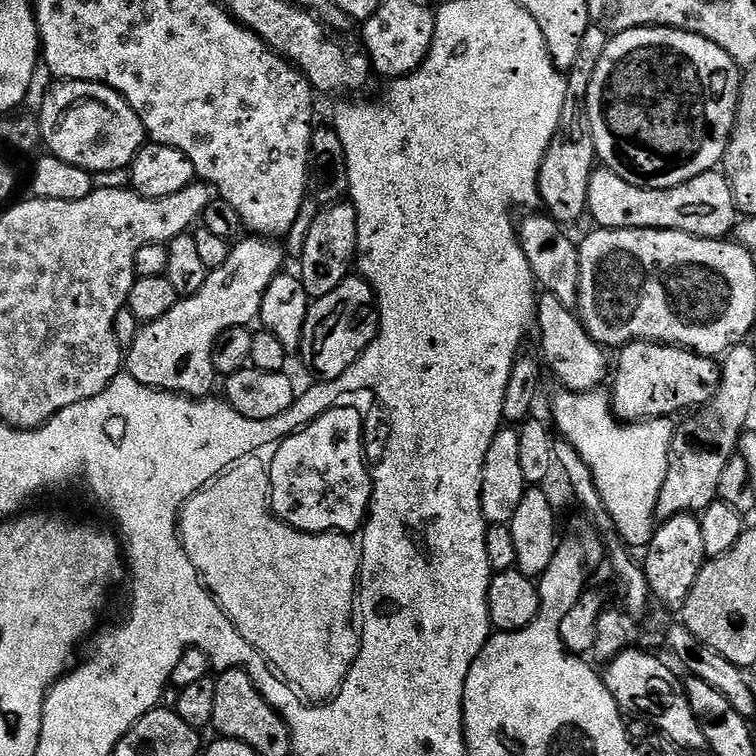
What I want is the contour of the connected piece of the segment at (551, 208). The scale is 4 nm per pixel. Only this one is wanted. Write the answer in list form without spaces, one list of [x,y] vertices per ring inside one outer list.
[[[589,26],[586,30],[582,46],[578,50],[578,62],[574,62],[571,72],[566,76],[568,93],[562,118],[540,171],[540,201],[543,207],[548,207],[545,208],[547,215],[562,226],[569,226],[568,224],[574,223],[575,220],[585,219],[588,211],[590,178],[598,167],[594,130],[590,126],[588,113],[590,82],[594,82],[594,70],[598,70],[598,62],[602,62],[602,54],[606,54],[609,39],[610,33],[606,28]]]

